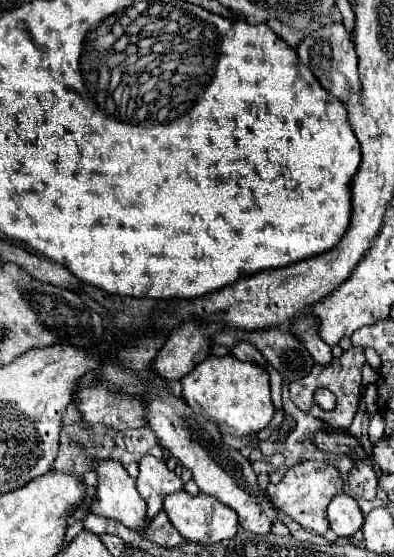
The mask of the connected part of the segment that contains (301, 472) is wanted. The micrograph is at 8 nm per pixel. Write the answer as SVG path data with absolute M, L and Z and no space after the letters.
M305 461L305 463L289 467L283 481L277 483L277 485L271 483L267 493L269 493L271 503L273 503L275 509L289 515L301 527L311 529L311 531L315 531L319 535L325 535L325 531L329 529L327 505L337 493L343 493L343 479L339 475L339 469L335 465L331 465L331 463Z

